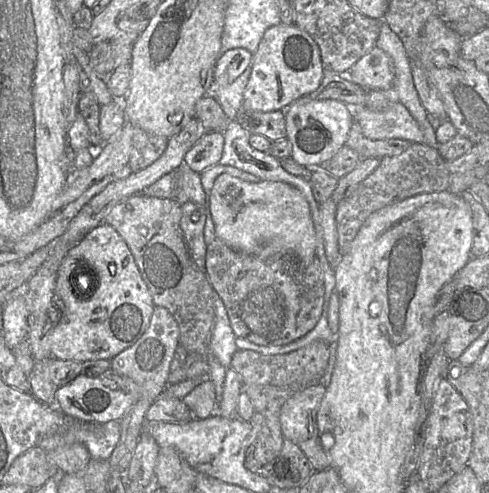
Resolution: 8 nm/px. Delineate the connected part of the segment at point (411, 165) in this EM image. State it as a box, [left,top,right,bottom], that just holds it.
[336,142,449,254]

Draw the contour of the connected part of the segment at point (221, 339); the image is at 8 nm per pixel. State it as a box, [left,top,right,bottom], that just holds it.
[209,290,237,367]

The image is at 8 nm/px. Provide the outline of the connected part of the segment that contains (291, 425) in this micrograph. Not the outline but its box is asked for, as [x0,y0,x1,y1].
[280,384,331,471]

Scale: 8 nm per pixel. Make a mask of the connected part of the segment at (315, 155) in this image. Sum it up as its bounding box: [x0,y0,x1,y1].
[285,97,353,170]

